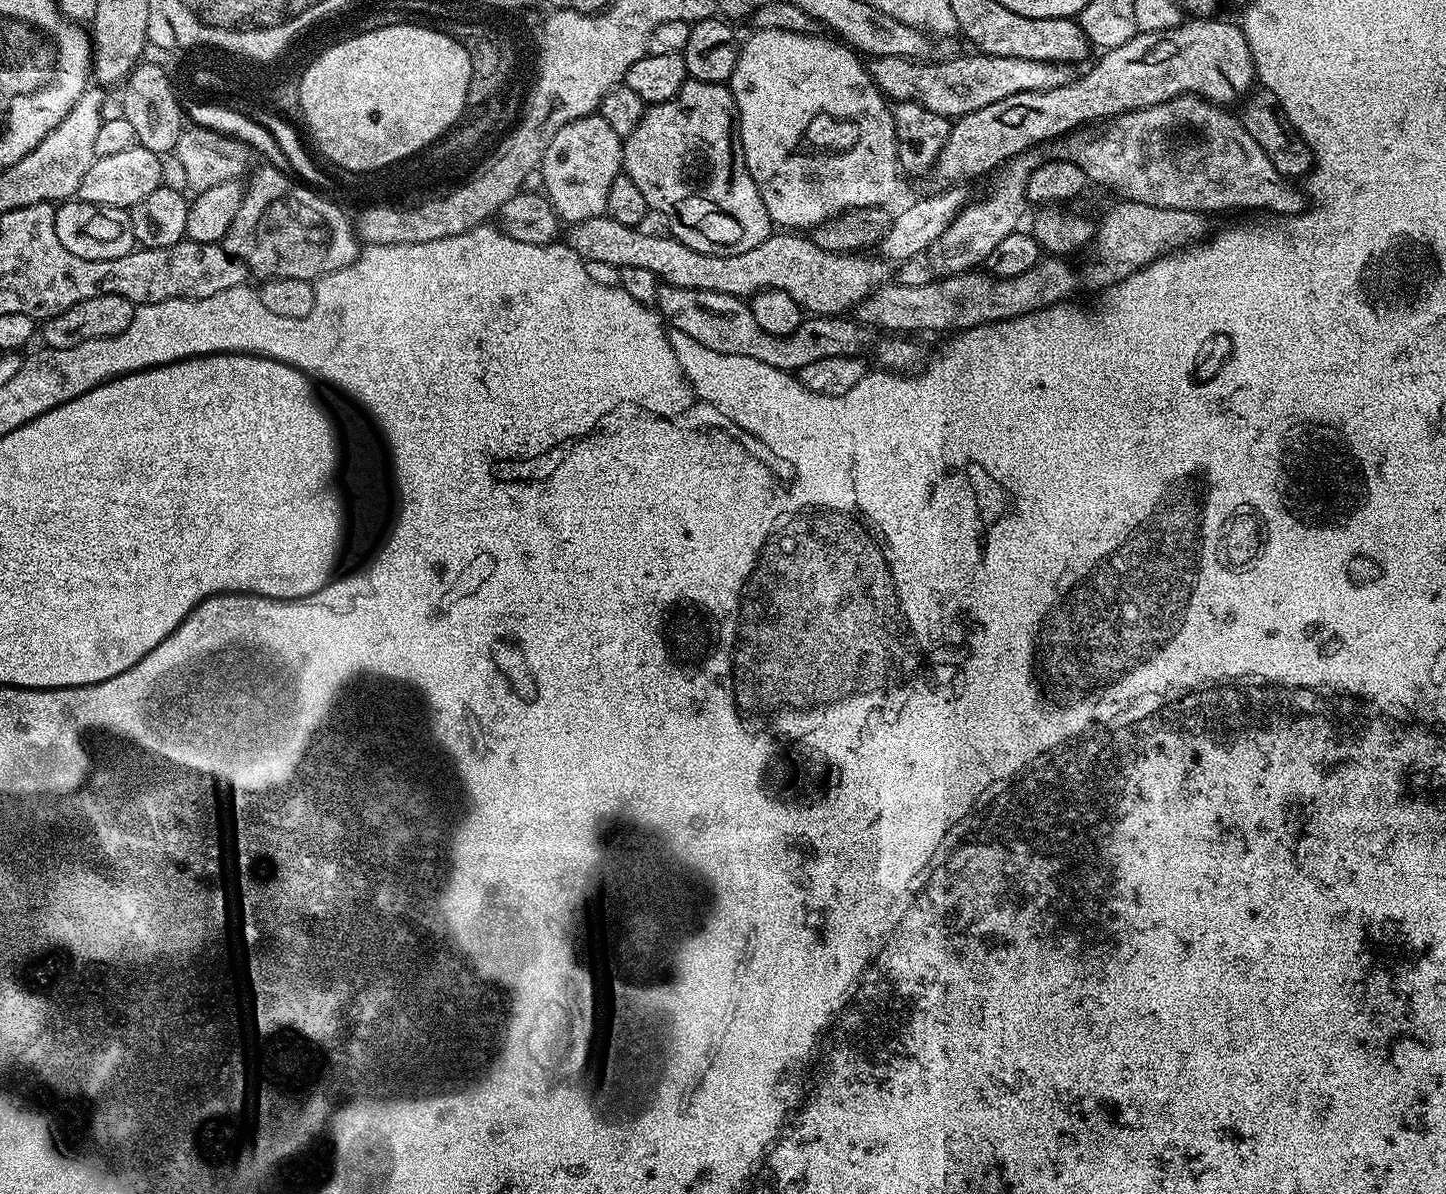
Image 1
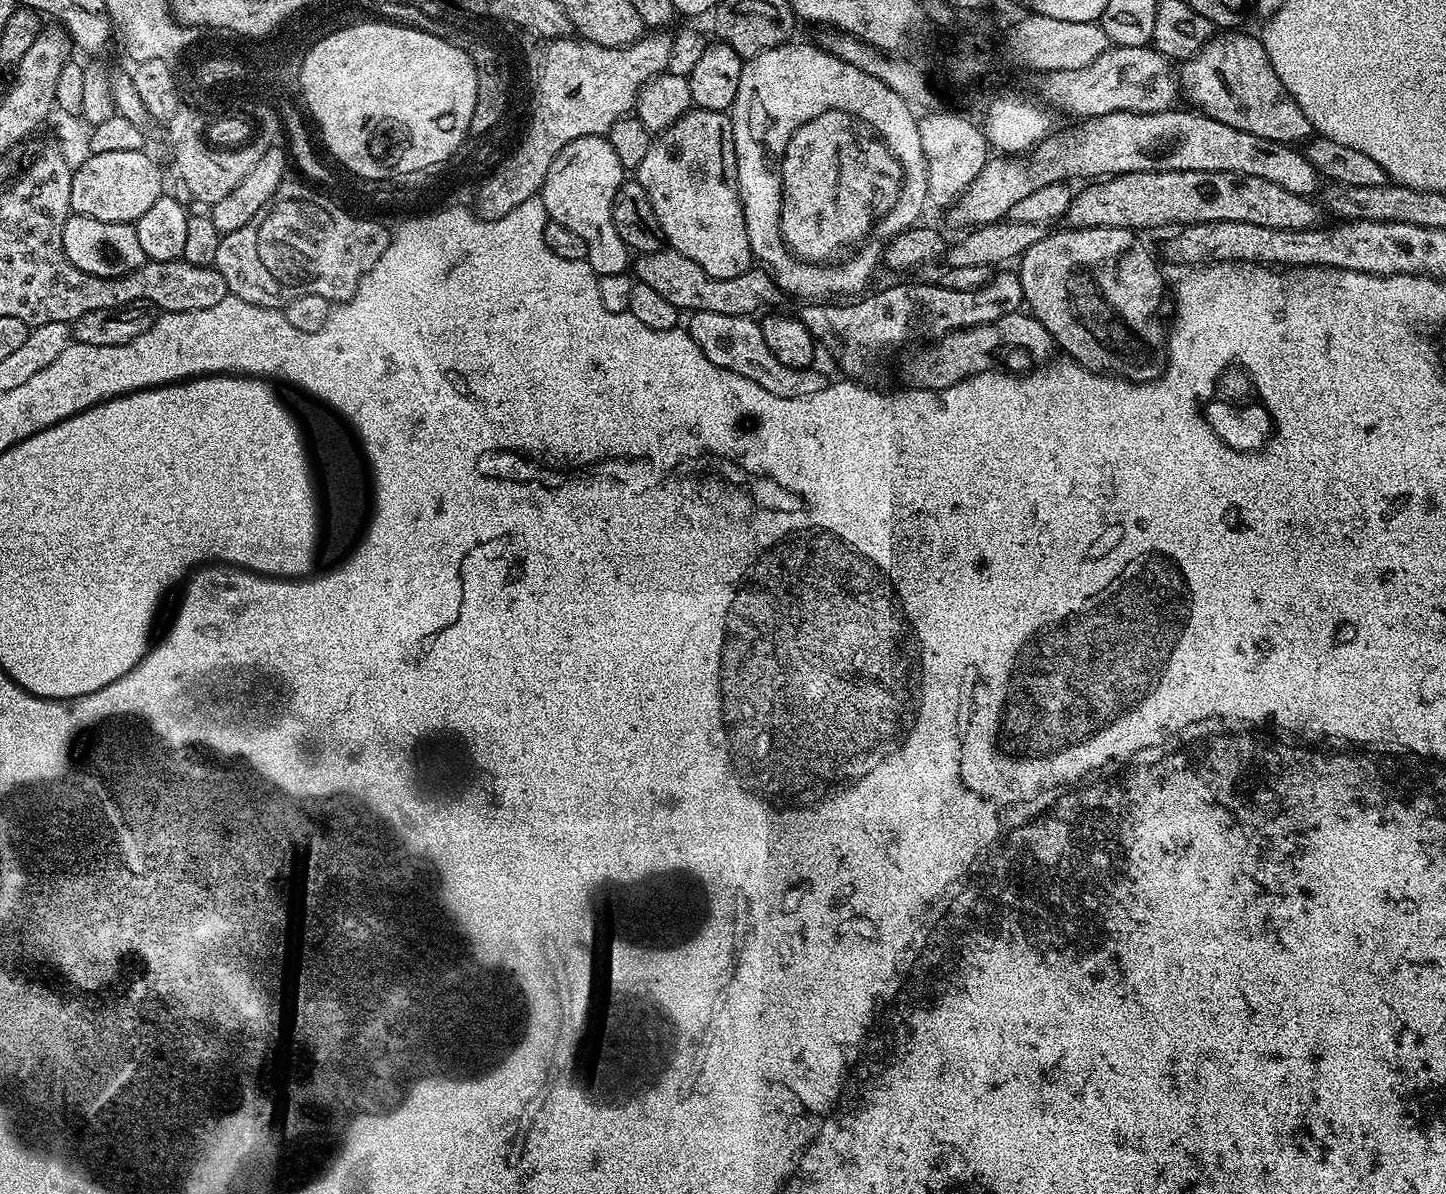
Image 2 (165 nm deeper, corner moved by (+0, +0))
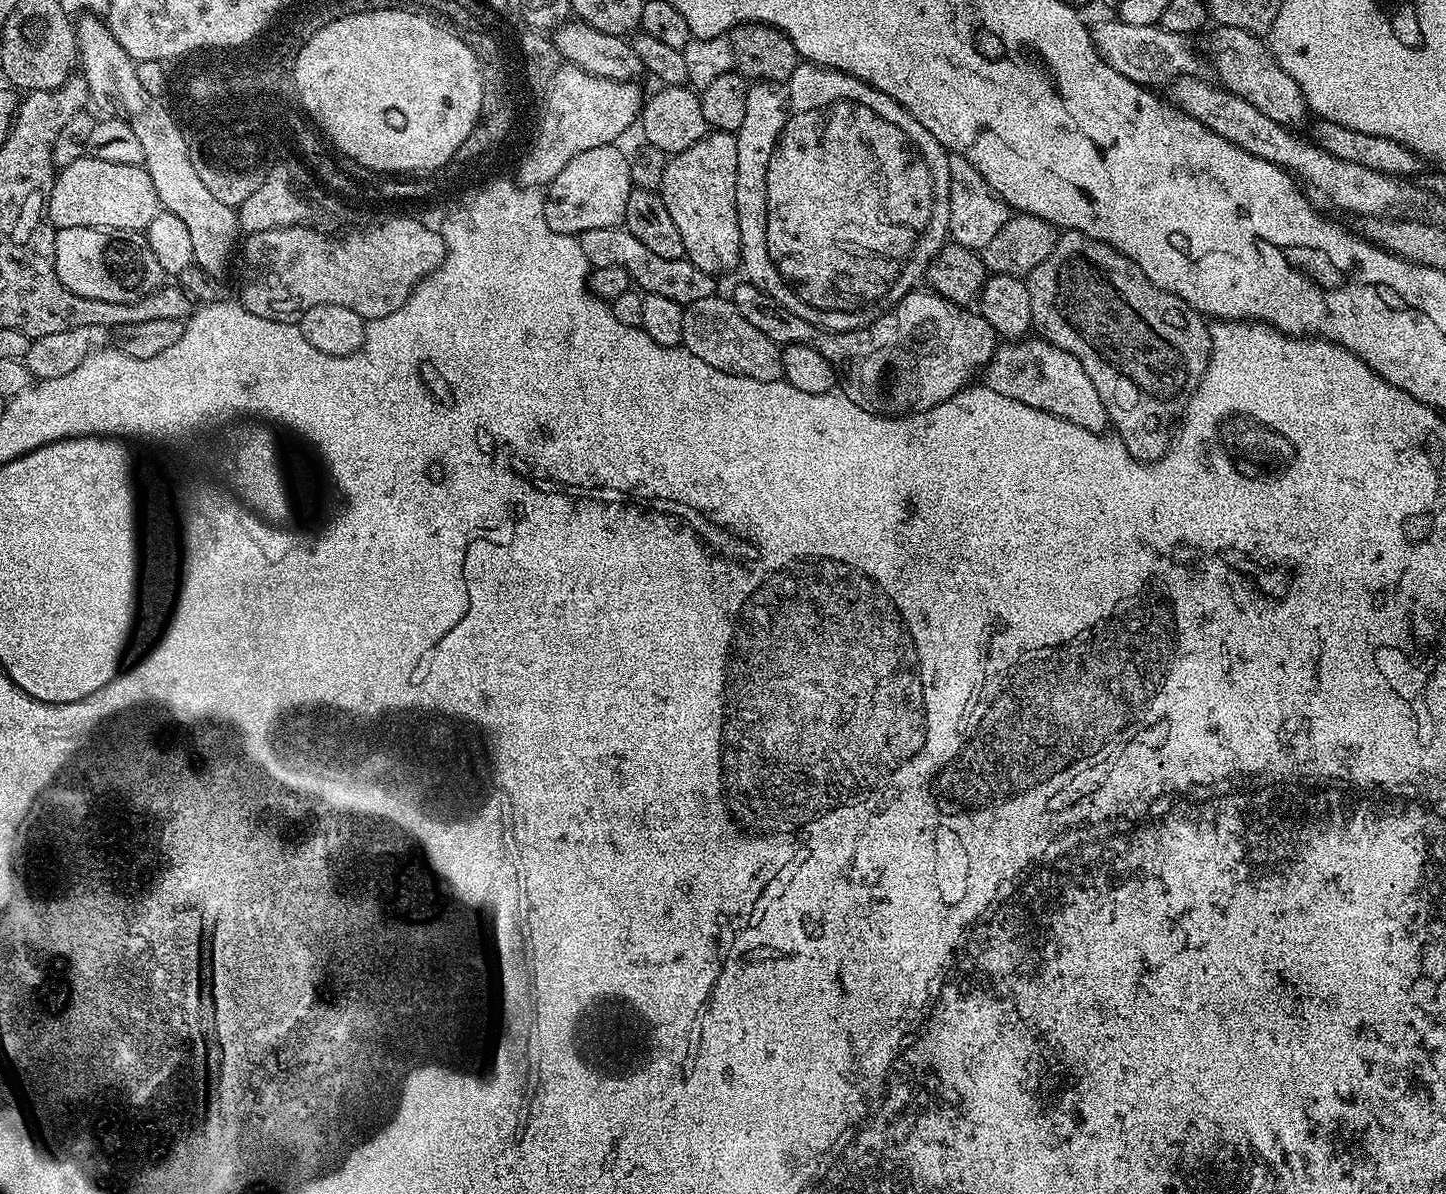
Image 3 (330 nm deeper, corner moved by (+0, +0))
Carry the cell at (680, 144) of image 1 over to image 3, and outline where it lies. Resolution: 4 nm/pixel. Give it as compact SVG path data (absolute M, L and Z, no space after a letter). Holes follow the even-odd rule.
M709 131L694 146L675 153L669 159L666 170L662 170L662 182L658 195L670 210L670 218L674 218L674 226L678 226L678 234L682 234L682 246L686 259L706 271L713 277L719 272L732 272L741 267L740 231L736 217L736 175L738 174L738 142L731 132Z

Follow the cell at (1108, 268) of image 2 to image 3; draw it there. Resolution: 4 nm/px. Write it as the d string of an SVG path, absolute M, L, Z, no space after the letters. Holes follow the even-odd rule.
M1065 231L1063 234L1057 235L1056 245L1050 258L1046 258L1046 262L1034 266L1034 270L1026 279L1030 290L1032 327L1038 333L1039 339L1048 340L1054 346L1074 354L1074 358L1078 358L1078 362L1082 362L1082 370L1086 370L1086 374L1090 374L1090 382L1094 382L1094 390L1098 390L1098 398L1102 398L1102 402L1106 406L1108 419L1115 435L1124 441L1126 450L1135 460L1145 462L1161 460L1170 447L1170 438L1166 434L1164 425L1173 423L1184 409L1189 407L1191 398L1196 389L1200 387L1202 378L1208 369L1208 359L1212 357L1212 334L1205 317L1201 316L1199 312L1195 312L1186 302L1182 302L1182 298L1154 286L1154 282L1150 282L1150 278L1146 278L1146 274L1142 274L1142 270L1133 262L1131 256L1124 255L1117 248L1111 248L1110 245L1104 244L1100 240L1092 240L1081 232Z

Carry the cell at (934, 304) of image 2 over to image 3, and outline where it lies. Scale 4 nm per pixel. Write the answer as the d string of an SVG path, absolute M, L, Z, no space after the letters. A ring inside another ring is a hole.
M747 282L734 285L730 299L738 314L746 318L746 322L762 330L762 334L766 334L766 338L776 344L811 344L816 348L818 354L822 354L822 358L826 358L826 362L830 362L830 366L835 370L844 395L850 398L850 402L862 406L862 410L879 416L911 416L913 412L930 410L969 387L975 381L972 379L975 376L977 379L978 373L988 367L998 347L996 331L979 311L950 302L946 297L931 290L920 291L908 292L868 327L855 328L852 332L814 331L812 324L806 322L806 318L798 318L798 314L786 310L774 298L758 290L758 286Z

